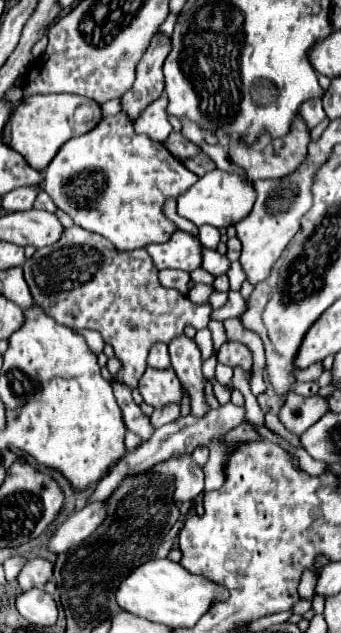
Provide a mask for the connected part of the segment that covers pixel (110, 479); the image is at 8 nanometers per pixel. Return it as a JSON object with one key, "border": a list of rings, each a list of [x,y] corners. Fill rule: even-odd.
{"border":[[[226,403],[226,405],[220,405],[218,409],[208,411],[208,417],[200,417],[200,419],[198,419],[198,417],[192,417],[192,415],[178,417],[176,421],[172,421],[172,423],[168,423],[168,425],[156,429],[156,433],[152,435],[152,439],[146,441],[146,443],[142,443],[136,451],[126,453],[126,455],[110,469],[110,473],[98,483],[96,491],[88,497],[88,503],[92,503],[92,501],[102,501],[102,499],[108,497],[110,493],[114,493],[116,485],[120,485],[128,475],[134,475],[134,473],[152,469],[152,467],[160,465],[160,461],[170,461],[172,457],[176,457],[176,453],[192,453],[194,449],[208,445],[212,437],[220,437],[220,435],[228,433],[230,429],[238,427],[240,423],[244,423],[244,419],[246,419],[244,407],[228,407],[228,403]]]}

